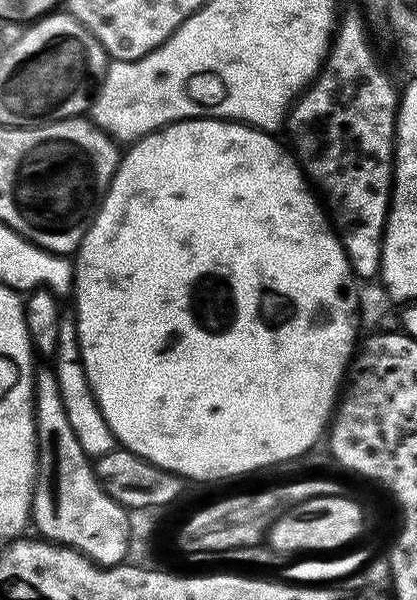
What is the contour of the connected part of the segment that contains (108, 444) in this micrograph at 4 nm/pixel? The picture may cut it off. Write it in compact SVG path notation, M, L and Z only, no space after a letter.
M63 311L60 318L60 342L52 358L52 367L56 374L56 382L60 382L60 398L64 398L68 423L72 425L72 430L76 430L76 439L79 440L80 446L84 446L86 455L97 458L111 452L116 446L116 441L108 422L104 422L104 414L100 414L100 406L90 389L88 374L84 370L84 362L80 354L78 324L74 321L73 311Z

